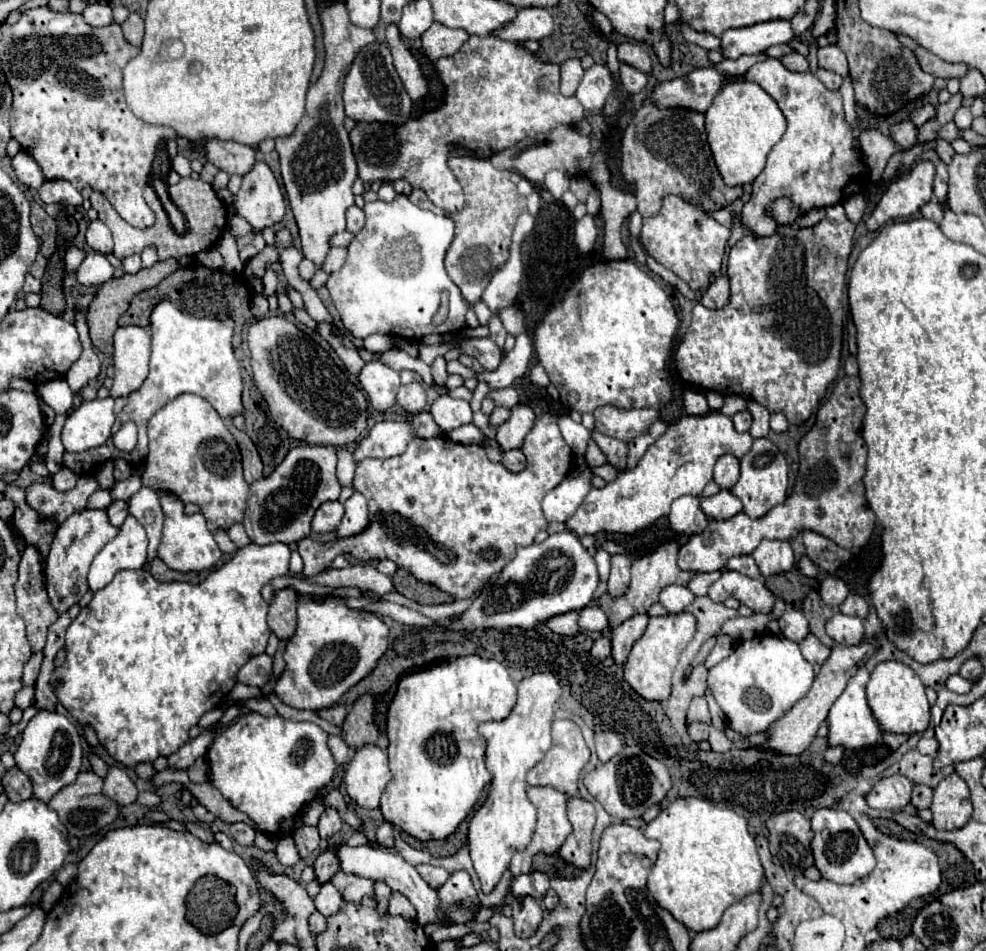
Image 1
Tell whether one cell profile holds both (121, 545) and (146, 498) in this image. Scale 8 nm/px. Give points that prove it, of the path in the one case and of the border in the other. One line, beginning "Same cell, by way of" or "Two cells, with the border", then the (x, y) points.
Two cells, with the border (129, 515), (136, 517), (137, 521), (140, 521), (140, 524), (145, 528), (145, 533), (148, 535), (147, 558), (145, 563), (146, 566)

